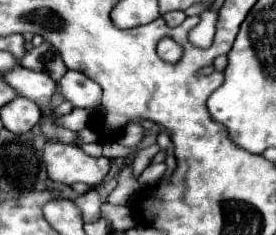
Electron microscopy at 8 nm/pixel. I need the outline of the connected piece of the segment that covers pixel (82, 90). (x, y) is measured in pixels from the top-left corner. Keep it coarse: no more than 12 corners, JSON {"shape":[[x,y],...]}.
{"shape":[[79,71],[57,85],[73,107],[97,109],[101,87]]}

